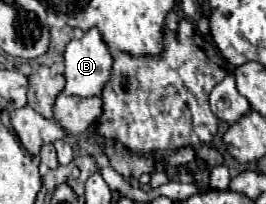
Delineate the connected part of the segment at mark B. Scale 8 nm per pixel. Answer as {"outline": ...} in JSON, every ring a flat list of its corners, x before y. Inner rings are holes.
{"outline":[[91,28,85,32,83,38,73,38,65,48,65,94,91,98,101,96,101,90,105,88,105,82,109,82,109,74,113,70,113,54,109,46,103,42,101,32,97,28]]}

